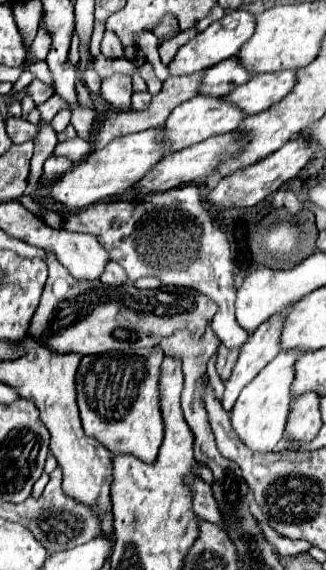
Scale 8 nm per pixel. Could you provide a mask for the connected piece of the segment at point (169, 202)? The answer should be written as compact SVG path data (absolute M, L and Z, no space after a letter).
M186 184L182 188L172 188L168 192L152 194L142 198L142 202L134 200L110 200L110 202L96 202L88 206L86 210L80 210L78 214L70 214L62 218L62 228L72 232L90 232L98 238L102 248L108 252L110 260L118 262L126 274L128 280L134 282L142 276L154 276L164 286L184 286L184 288L196 288L196 292L202 292L212 302L218 304L218 312L212 318L212 330L216 336L226 344L228 348L240 348L248 340L248 332L236 324L234 314L234 300L236 300L236 288L234 288L234 260L230 256L230 240L228 234L214 222L210 216L204 200L202 200L202 188L198 184Z

